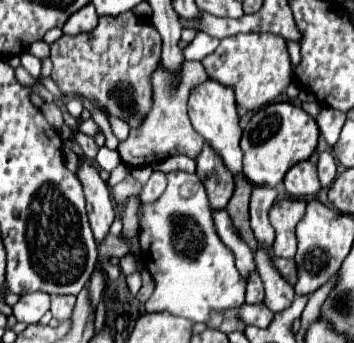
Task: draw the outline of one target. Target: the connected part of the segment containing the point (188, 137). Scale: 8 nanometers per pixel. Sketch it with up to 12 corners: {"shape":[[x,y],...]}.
{"shape":[[186,61],[180,85],[152,75],[152,111],[118,153],[130,167],[172,155],[198,157],[204,139],[186,103],[206,81],[204,65]]}

